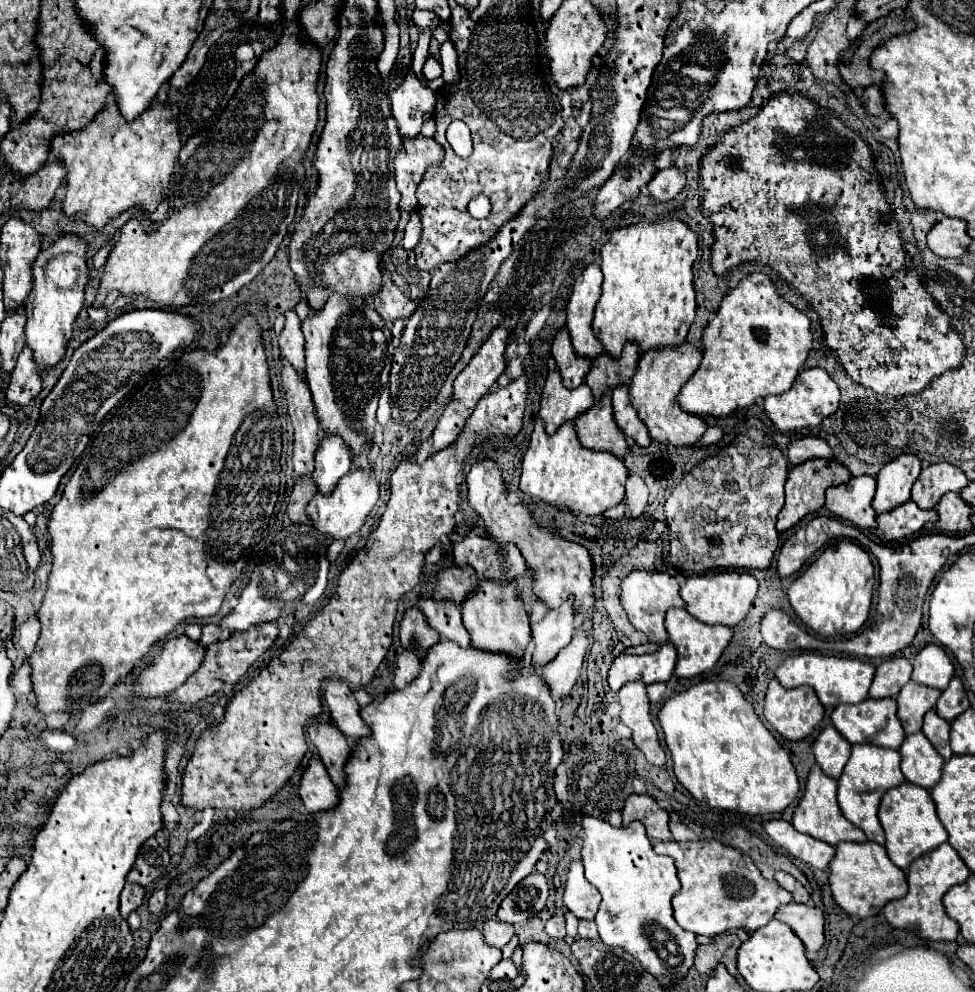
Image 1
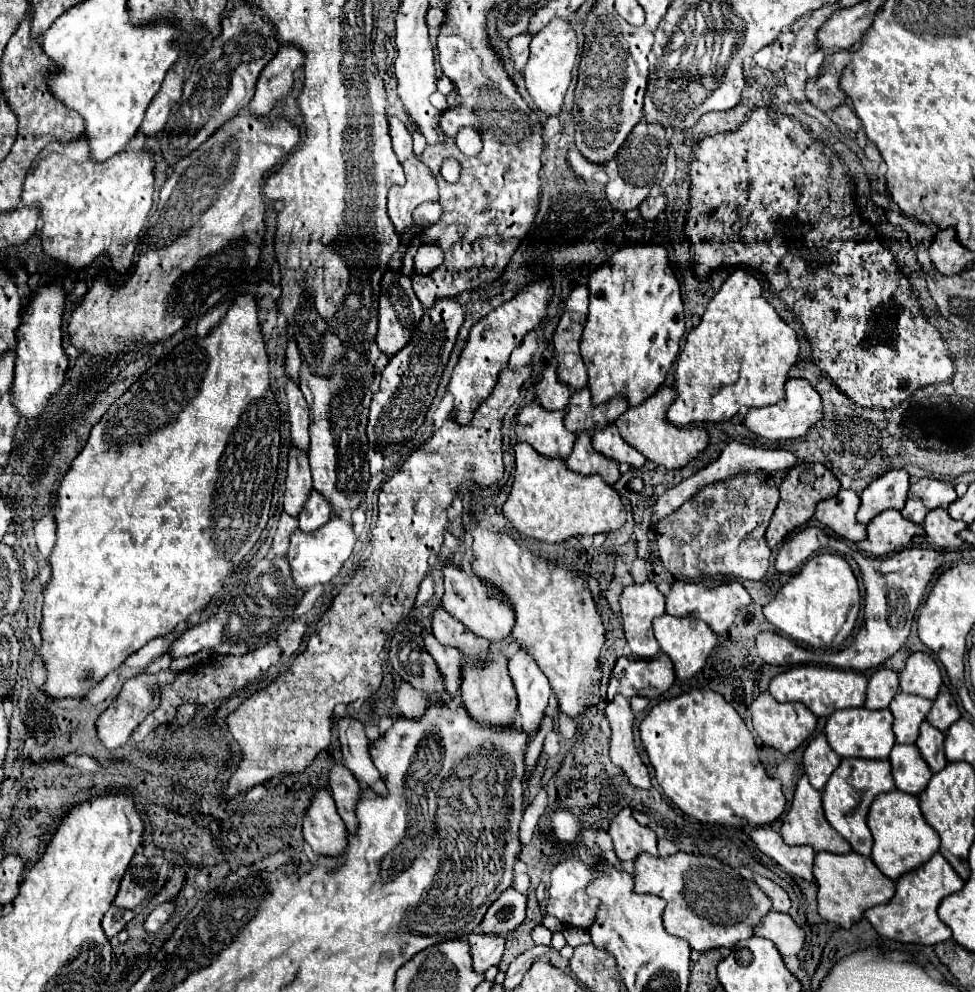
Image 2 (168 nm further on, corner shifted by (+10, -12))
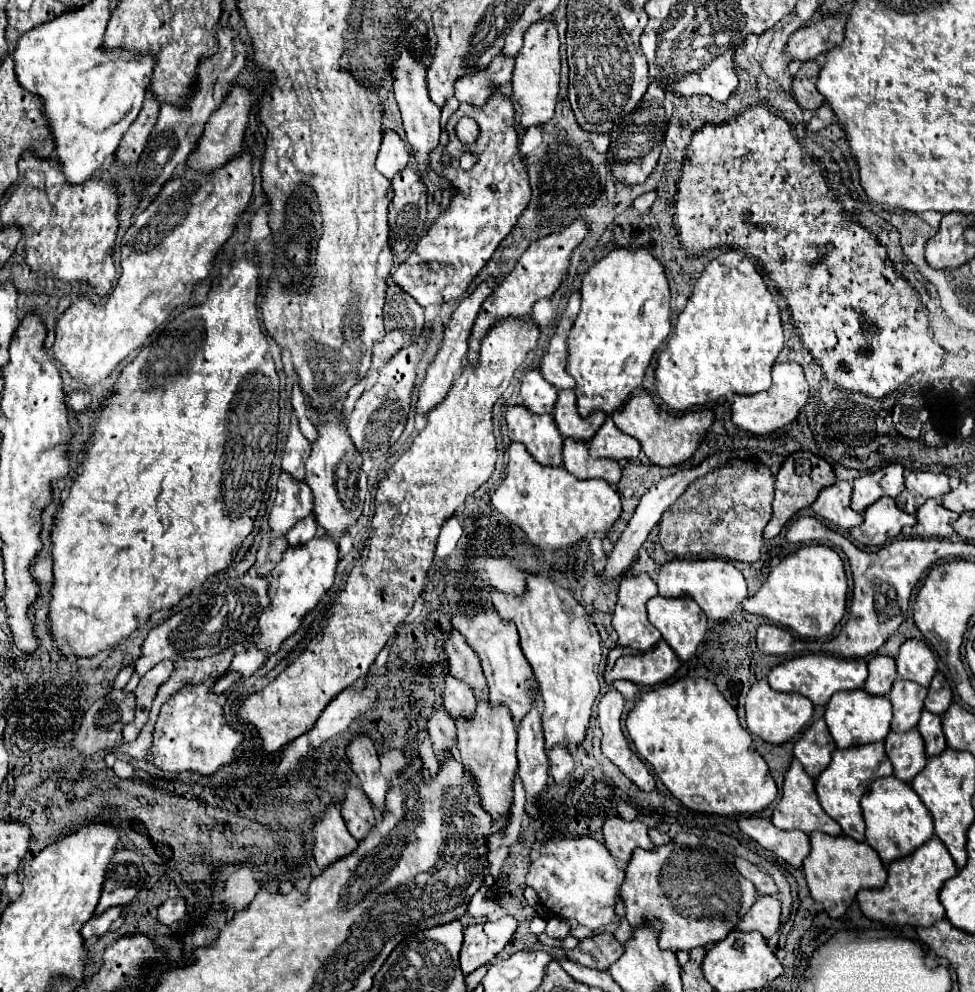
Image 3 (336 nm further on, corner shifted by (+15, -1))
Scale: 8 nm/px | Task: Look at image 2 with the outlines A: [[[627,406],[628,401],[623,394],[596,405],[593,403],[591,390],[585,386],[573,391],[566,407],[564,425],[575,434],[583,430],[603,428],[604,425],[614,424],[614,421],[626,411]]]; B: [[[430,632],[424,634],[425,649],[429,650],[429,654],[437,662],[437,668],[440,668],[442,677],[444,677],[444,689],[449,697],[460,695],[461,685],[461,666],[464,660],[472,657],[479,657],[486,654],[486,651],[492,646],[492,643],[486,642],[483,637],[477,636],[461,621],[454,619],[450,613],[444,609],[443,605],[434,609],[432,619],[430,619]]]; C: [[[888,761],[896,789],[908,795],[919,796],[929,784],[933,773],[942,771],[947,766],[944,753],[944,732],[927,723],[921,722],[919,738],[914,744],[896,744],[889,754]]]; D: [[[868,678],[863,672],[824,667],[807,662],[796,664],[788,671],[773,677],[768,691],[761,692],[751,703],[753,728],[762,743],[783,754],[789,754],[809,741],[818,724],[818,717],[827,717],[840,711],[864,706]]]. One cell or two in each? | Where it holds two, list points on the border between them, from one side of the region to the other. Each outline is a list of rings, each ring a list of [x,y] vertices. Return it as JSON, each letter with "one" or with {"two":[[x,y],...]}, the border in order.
{"A":"one","B":{"two":[[431,631],[443,644],[454,646],[464,659]]},"C":{"two":[[914,743],[922,759],[933,772]]},"D":{"two":[[768,690],[779,702],[799,701],[817,717]]}}

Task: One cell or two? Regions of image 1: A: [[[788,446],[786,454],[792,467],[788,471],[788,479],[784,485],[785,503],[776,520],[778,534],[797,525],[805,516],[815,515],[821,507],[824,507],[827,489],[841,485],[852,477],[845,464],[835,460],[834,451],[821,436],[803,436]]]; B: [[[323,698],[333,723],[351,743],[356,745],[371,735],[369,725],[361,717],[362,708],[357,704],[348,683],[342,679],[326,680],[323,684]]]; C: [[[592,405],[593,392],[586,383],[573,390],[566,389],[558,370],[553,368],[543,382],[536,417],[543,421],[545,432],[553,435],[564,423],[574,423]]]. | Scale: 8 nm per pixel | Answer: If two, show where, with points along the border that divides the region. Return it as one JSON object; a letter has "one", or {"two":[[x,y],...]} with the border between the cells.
{"A":{"two":[[833,458],[808,458],[792,466]]},"B":"one","C":"one"}

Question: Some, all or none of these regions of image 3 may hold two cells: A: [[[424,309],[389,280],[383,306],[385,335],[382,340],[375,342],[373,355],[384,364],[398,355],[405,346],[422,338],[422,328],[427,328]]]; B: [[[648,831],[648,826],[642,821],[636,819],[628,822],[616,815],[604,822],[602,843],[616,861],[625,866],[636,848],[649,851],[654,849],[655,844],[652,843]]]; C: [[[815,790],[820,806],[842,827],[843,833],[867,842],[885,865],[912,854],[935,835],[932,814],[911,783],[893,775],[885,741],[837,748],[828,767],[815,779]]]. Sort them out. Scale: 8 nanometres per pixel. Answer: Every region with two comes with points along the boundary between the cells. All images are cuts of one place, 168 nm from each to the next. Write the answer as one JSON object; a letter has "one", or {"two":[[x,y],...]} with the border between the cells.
{"A":"one","B":"one","C":{"two":[[892,775],[877,777],[861,796],[859,805],[865,826],[865,840]]}}

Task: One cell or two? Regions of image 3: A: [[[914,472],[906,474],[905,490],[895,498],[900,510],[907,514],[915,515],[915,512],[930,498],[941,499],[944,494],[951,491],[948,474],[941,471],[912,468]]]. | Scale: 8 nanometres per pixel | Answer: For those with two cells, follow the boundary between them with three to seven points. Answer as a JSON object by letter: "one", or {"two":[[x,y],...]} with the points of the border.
{"A":"one"}

